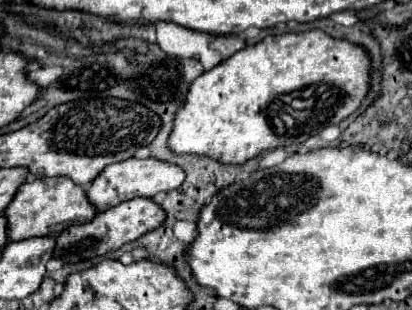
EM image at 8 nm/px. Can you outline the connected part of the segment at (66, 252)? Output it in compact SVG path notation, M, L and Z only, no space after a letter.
M138 197L126 203L120 203L116 207L110 207L108 211L98 213L90 223L84 225L72 225L66 231L62 231L56 239L54 257L64 259L66 263L78 263L80 259L94 259L104 257L116 249L120 249L126 243L132 243L146 235L146 231L154 231L154 227L162 227L162 221L166 221L166 213L158 203L146 197Z

